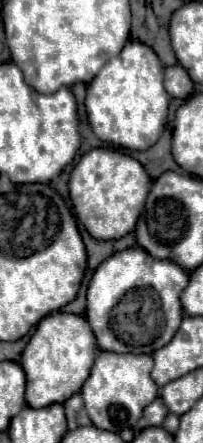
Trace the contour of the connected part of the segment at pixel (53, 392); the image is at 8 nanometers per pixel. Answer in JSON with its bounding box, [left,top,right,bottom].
[21,312,97,408]

